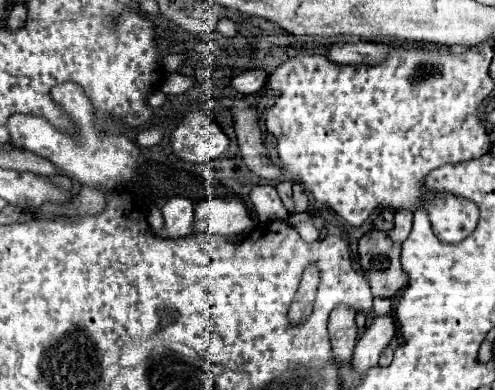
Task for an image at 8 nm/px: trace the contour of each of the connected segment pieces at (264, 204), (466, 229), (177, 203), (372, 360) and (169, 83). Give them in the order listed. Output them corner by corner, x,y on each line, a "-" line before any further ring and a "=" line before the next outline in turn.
258,184
250,192
250,200
254,204
254,210
262,222
268,220
288,220
288,212
282,206
282,200
274,186
270,184
=
438,196
428,206
428,216
434,228
434,234
448,244
458,244
466,236
470,236
478,224
478,208
476,204
454,198
454,196
=
172,198
162,206
164,228
156,234
160,238
184,238
192,234
194,224
194,206
186,198
=
392,312
384,316
376,316
362,334
362,338
356,342
354,362
352,362
354,372
366,374
372,366
376,366
382,350
390,344
394,334
396,334
396,320
=
168,74
164,84
160,86
160,90
164,94
182,94
186,90
190,90
194,86
194,78
188,78
188,76
182,76
182,74

